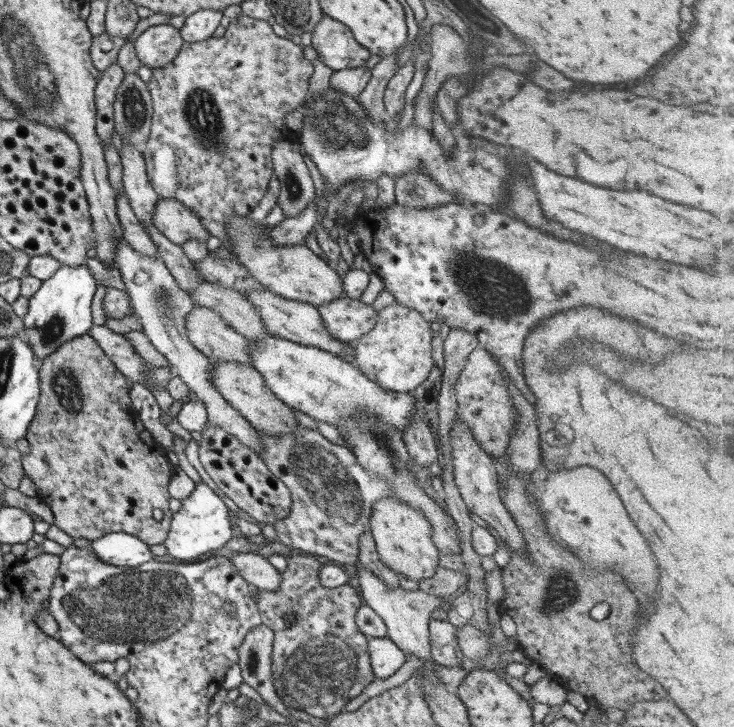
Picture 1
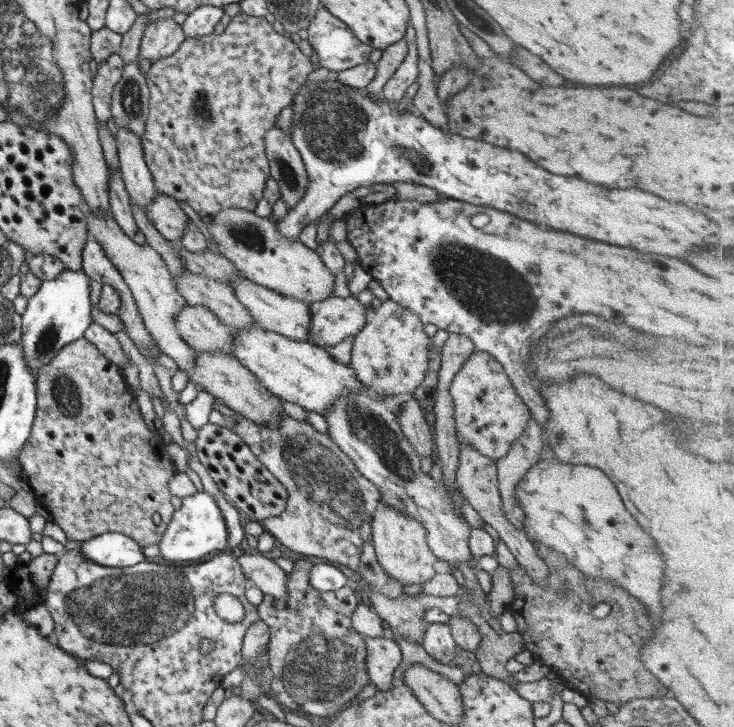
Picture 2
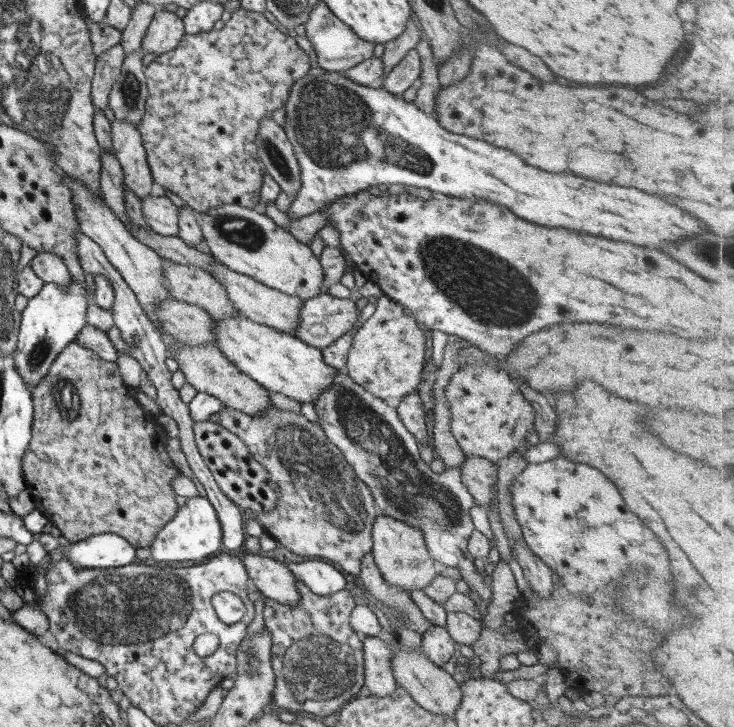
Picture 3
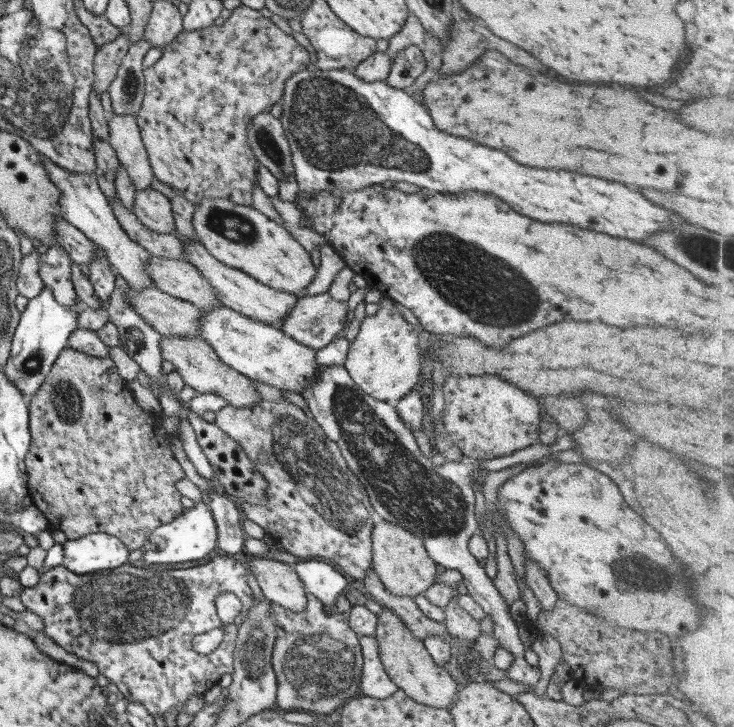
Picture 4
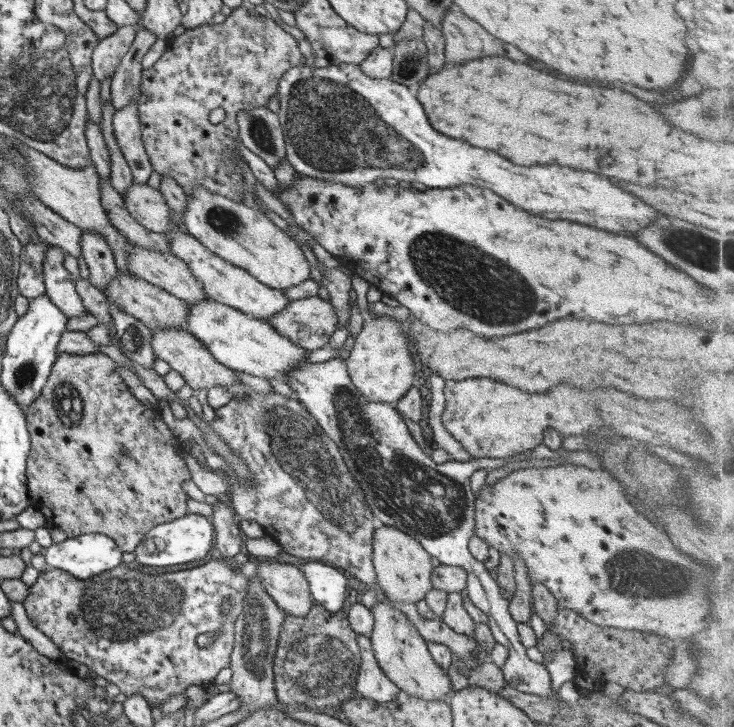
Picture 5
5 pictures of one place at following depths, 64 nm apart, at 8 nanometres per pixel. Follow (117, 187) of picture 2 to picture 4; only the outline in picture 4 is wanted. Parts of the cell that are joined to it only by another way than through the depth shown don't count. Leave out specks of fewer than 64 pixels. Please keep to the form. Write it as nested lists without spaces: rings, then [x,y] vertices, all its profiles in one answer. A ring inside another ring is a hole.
[[[91,137],[93,140],[93,156],[95,158],[94,174],[97,178],[99,191],[109,201],[113,201],[113,197],[117,197],[113,187],[115,172],[119,165],[115,151],[111,148],[108,141],[99,139],[99,137]]]

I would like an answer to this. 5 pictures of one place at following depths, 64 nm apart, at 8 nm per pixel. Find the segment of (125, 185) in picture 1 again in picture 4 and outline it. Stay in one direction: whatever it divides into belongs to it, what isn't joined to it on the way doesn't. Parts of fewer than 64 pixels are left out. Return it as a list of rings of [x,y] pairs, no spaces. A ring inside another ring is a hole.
[[[114,115],[108,121],[107,141],[115,151],[118,163],[126,170],[134,189],[149,189],[152,171],[140,139],[136,118]]]

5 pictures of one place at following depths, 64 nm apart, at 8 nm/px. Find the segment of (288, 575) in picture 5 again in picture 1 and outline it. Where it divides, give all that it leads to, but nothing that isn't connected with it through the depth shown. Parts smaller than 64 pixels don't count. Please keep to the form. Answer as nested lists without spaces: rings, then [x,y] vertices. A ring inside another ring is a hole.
[[[237,553],[230,562],[237,574],[245,583],[255,587],[255,590],[276,592],[281,583],[281,575],[266,558],[254,553]]]

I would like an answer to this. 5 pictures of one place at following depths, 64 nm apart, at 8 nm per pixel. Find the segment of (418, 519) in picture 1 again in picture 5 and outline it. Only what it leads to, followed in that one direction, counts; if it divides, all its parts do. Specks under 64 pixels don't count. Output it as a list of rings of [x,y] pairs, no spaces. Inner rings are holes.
[[[381,526],[372,535],[372,566],[379,591],[393,603],[415,604],[431,589],[433,567],[430,555],[412,537],[403,532]]]

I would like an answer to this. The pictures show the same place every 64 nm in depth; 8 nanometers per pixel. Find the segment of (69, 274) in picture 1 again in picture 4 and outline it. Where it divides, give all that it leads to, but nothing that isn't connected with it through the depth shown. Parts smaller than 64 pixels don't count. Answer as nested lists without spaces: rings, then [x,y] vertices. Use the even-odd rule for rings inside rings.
[[[43,286],[41,292],[28,299],[23,312],[20,312],[19,323],[13,331],[11,337],[11,348],[9,356],[2,368],[5,378],[21,392],[21,396],[29,398],[35,394],[39,384],[45,380],[49,374],[53,361],[57,358],[61,349],[67,343],[69,333],[77,329],[75,327],[75,317],[77,317],[79,298],[73,308],[65,308],[51,296],[51,290]]]

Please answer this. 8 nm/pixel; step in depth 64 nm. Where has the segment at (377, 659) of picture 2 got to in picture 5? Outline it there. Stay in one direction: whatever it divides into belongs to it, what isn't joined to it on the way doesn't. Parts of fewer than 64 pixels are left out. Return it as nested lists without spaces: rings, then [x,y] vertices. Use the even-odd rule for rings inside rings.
[[[356,635],[356,644],[360,664],[355,679],[355,695],[375,700],[377,704],[391,702],[399,690],[379,669],[372,654],[369,638],[365,635]]]

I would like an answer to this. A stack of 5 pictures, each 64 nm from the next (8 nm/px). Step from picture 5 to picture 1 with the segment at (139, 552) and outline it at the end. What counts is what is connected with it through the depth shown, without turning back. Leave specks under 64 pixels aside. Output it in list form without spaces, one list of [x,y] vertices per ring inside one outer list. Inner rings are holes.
[[[204,482],[194,484],[193,492],[180,500],[181,506],[172,514],[166,538],[162,543],[167,555],[177,560],[195,561],[200,555],[225,547],[233,533],[228,520],[229,509]]]

